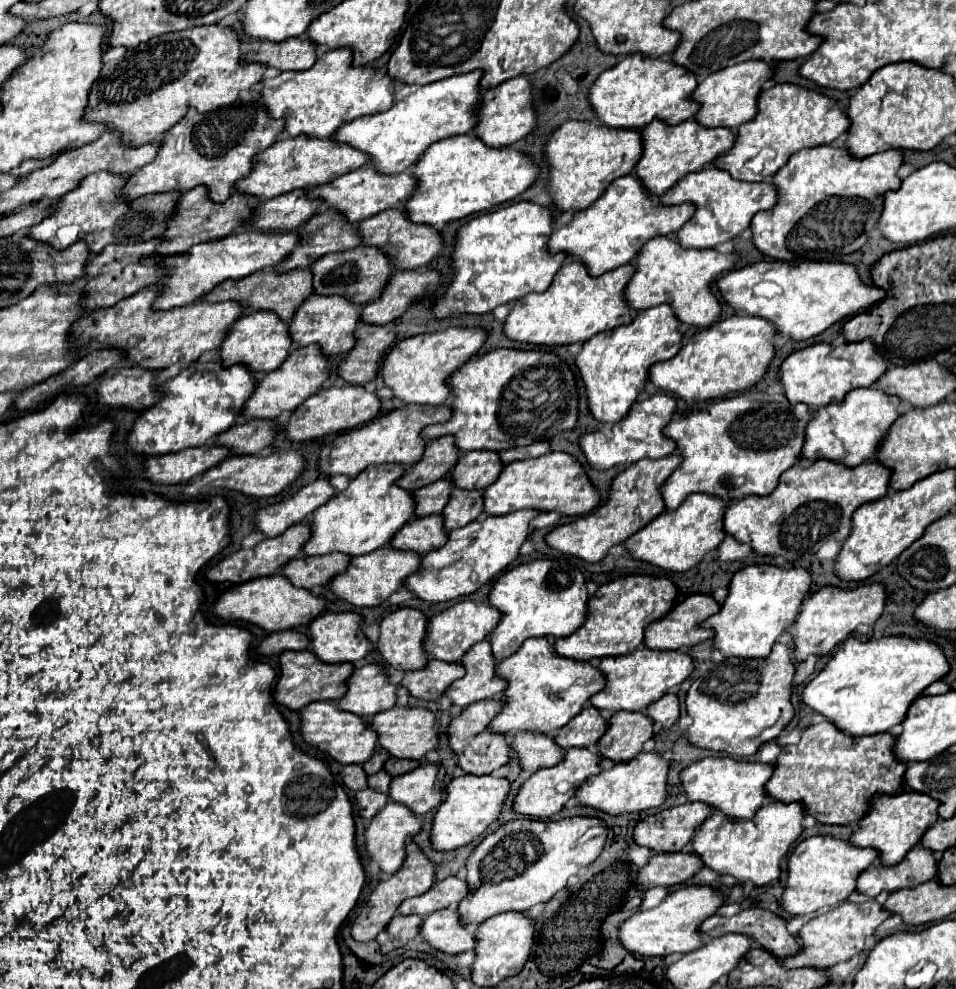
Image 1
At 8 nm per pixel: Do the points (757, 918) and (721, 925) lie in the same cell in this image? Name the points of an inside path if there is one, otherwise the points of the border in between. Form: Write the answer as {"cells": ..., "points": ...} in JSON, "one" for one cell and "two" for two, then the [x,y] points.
{"cells":"one","points":[[740,923],[734,928]]}

